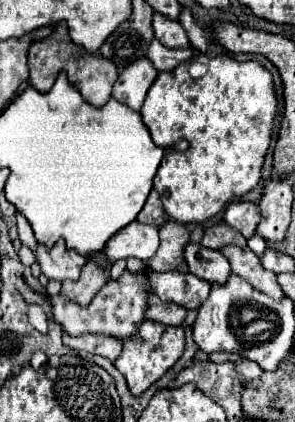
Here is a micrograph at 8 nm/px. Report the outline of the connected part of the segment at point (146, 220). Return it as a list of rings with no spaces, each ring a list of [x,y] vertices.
[[[151,191],[147,201],[145,201],[145,207],[141,209],[141,213],[137,215],[137,221],[143,223],[143,225],[155,225],[155,227],[161,227],[165,221],[167,221],[167,215],[165,215],[165,209],[161,205],[161,199],[157,195],[157,191]]]

